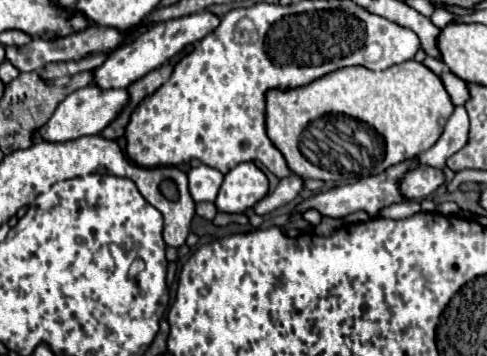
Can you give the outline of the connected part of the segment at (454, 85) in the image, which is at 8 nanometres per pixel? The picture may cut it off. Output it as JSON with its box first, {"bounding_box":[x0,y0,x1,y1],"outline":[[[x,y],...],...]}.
{"bounding_box":[440,72,470,106],"outline":[[[442,72],[440,80],[442,80],[442,84],[444,84],[444,88],[446,88],[454,106],[460,106],[460,104],[466,102],[466,96],[470,96],[470,94],[466,92],[466,82],[462,78],[458,78],[452,72]]]}

